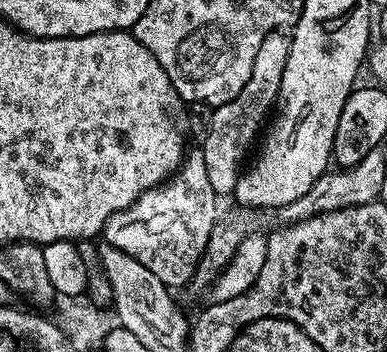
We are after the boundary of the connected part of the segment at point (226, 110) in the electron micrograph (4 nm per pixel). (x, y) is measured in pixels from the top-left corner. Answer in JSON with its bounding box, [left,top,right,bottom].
[199,29,290,197]

